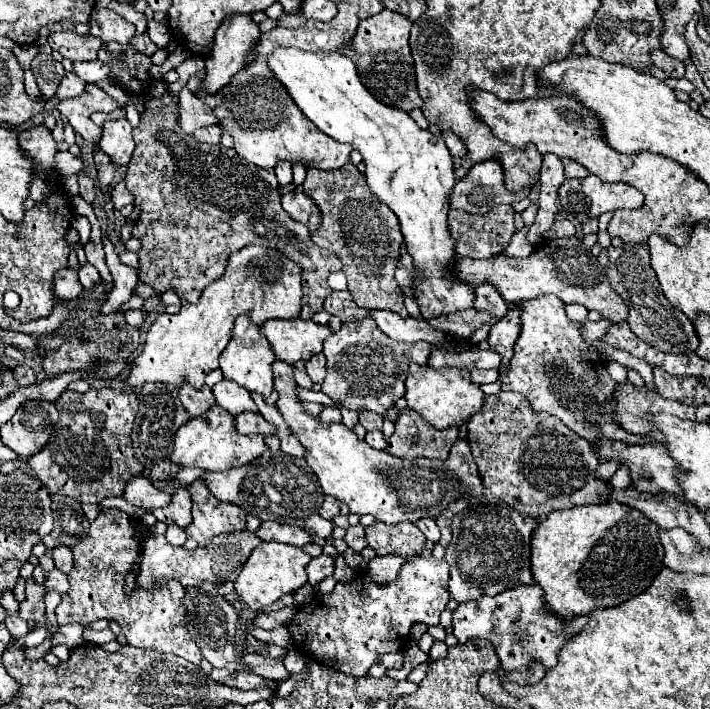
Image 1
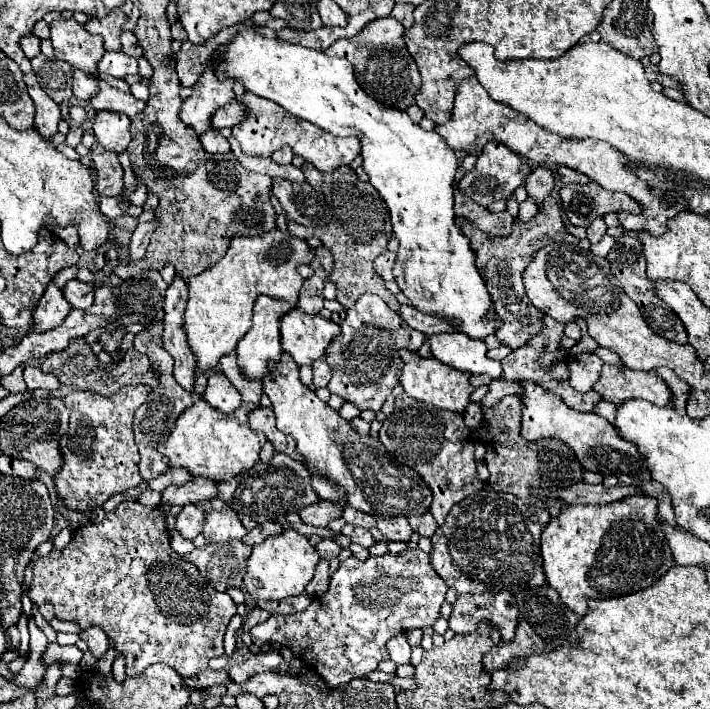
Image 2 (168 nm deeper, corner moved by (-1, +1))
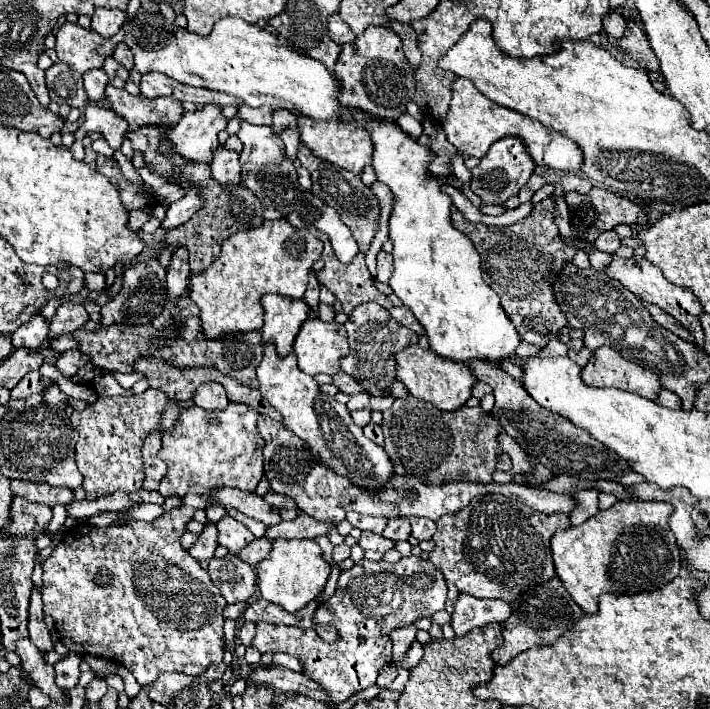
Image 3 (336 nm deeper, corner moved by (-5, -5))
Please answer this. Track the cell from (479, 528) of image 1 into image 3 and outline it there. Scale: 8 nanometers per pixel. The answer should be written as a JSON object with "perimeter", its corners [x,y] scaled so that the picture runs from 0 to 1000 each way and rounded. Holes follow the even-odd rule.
{"perimeter":[[[703,697],[672,700],[672,705],[644,722],[644,728],[615,733],[610,753],[613,773],[604,790],[649,838],[720,849],[742,829],[782,812],[773,762],[782,748],[799,742],[804,742],[799,725],[751,722],[739,717],[739,711]]]}

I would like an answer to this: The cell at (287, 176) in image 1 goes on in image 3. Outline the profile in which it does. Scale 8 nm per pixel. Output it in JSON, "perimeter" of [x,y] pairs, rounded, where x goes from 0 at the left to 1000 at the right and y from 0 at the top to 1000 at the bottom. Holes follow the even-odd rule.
{"perimeter":[[[399,186],[396,197],[401,200],[401,212],[404,212],[404,223],[410,223],[410,228],[418,226],[418,209],[421,209],[421,197],[418,197],[418,186]]]}

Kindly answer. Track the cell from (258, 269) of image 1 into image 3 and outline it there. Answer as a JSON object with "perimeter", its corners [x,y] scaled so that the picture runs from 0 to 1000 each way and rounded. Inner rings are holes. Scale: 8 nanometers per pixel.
{"perimeter":[[[401,307],[373,310],[370,319],[356,322],[354,327],[337,327],[334,333],[325,333],[323,339],[317,339],[306,367],[286,386],[275,386],[266,395],[266,420],[280,434],[283,463],[289,474],[297,480],[306,480],[323,471],[368,465],[370,460],[370,434],[365,426],[368,417],[376,412],[390,412],[396,417],[415,420],[415,423],[427,420],[430,406],[432,406],[435,381],[444,372],[444,367],[452,361],[452,355],[455,355],[452,339],[446,339],[438,327],[424,327],[413,322]]]}

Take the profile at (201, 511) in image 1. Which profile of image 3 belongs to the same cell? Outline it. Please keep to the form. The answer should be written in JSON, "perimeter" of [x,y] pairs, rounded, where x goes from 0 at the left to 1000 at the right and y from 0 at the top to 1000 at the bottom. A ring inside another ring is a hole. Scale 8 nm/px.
{"perimeter":[[[317,728],[306,736],[308,750],[308,767],[323,776],[323,781],[334,781],[339,773],[345,773],[351,764],[359,762],[359,756],[331,731]]]}

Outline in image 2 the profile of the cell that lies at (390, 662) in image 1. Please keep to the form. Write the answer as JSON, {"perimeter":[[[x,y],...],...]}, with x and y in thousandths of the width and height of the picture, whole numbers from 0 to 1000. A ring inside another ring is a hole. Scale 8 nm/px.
{"perimeter":[[[559,894],[559,900],[551,900],[545,906],[545,917],[548,917],[548,925],[556,937],[576,937],[579,911],[576,911],[570,894]]]}

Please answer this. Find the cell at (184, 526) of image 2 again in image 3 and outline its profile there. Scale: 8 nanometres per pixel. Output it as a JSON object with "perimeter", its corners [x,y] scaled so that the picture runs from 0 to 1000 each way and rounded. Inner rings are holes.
{"perimeter":[[[292,736],[286,750],[280,753],[280,759],[275,762],[275,767],[266,773],[266,781],[280,793],[297,790],[303,773],[306,773],[306,748],[303,748],[303,739]]]}

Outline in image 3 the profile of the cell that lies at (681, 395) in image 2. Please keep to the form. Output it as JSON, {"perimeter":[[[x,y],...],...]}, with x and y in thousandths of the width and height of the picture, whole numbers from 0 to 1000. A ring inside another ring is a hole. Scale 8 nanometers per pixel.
{"perimeter":[[[931,550],[925,567],[939,573],[939,575],[945,575],[945,578],[959,578],[959,564],[948,553],[942,553],[942,550]]]}

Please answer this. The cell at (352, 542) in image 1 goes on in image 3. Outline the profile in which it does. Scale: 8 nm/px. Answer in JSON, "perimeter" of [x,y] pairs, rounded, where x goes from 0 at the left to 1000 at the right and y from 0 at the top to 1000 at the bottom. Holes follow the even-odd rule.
{"perimeter":[[[511,750],[508,759],[506,759],[506,770],[511,776],[531,776],[531,779],[545,779],[554,773],[554,764],[539,759],[539,756],[531,756],[531,753],[523,753],[523,750]]]}

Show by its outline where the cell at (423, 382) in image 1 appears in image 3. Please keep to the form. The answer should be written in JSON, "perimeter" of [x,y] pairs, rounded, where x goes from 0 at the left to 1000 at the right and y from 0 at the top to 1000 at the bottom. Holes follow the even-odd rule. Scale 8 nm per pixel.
{"perimeter":[[[587,485],[573,488],[559,499],[559,536],[570,542],[579,559],[607,567],[618,578],[646,578],[655,573],[655,567],[663,561],[663,547],[672,539],[666,525],[661,519],[652,519],[652,513],[630,508],[615,502],[607,494],[593,494]]]}

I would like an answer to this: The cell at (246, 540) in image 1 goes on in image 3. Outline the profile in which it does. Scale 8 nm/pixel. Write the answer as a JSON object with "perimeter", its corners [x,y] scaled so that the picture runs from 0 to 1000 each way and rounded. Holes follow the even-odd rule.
{"perimeter":[[[334,781],[294,790],[294,812],[311,832],[320,852],[348,849],[359,838],[359,804],[351,801]]]}

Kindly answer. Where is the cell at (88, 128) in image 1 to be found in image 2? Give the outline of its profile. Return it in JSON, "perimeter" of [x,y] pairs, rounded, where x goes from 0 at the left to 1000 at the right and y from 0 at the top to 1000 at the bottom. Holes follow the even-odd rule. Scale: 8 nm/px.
{"perimeter":[[[139,113],[139,133],[128,138],[128,147],[131,147],[134,155],[170,158],[170,161],[179,161],[182,166],[193,164],[204,152],[201,141],[193,141],[185,130],[179,133],[179,130],[173,130],[168,124],[154,121],[145,113]]]}

